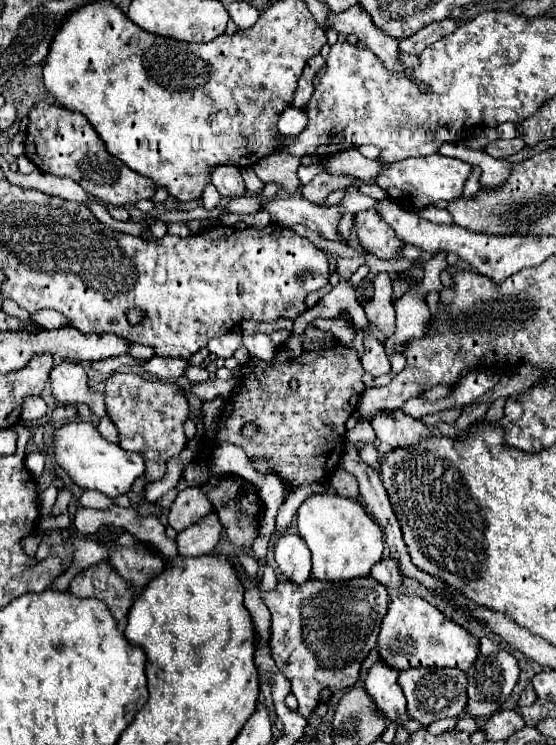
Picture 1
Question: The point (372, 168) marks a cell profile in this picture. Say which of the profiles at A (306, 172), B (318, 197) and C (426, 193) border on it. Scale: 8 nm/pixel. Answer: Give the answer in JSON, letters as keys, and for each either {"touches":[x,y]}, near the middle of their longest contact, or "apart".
{"A":{"touches":[324,164]},"B":{"touches":[341,175]},"C":{"touches":[379,173]}}

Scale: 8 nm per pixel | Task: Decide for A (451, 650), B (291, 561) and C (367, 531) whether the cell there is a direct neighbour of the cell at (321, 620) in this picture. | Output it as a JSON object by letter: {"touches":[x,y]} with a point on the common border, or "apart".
{"A":{"touches":[381,622]},"B":{"touches":[297,583]},"C":{"touches":[338,582]}}

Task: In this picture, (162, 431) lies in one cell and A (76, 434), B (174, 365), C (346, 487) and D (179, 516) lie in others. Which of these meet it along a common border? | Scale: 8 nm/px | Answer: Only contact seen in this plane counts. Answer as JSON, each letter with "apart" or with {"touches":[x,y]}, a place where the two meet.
{"A":{"touches":[144,461]},"B":{"touches":[156,378]},"C":"apart","D":"apart"}

